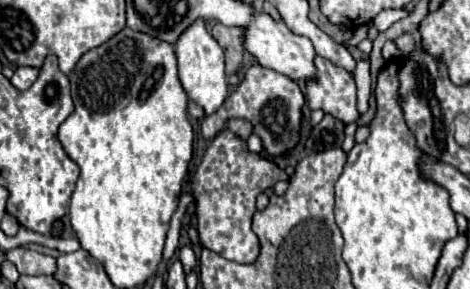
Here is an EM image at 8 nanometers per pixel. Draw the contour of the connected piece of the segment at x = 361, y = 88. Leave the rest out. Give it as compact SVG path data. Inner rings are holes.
M358 61L354 81L358 85L358 111L366 113L368 97L370 97L370 63L368 61Z

